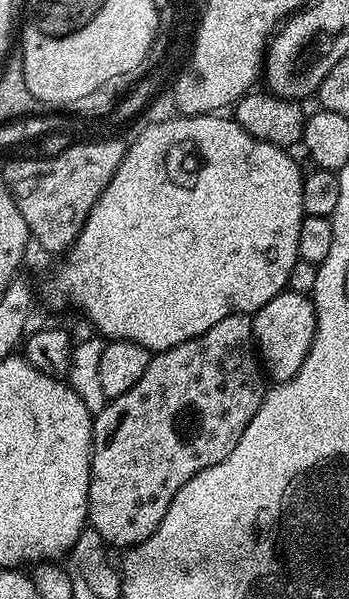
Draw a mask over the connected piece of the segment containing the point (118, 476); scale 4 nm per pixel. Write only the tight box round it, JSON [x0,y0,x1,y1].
[88,314,264,550]

